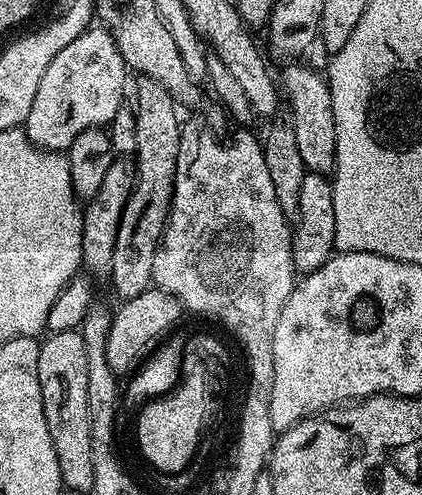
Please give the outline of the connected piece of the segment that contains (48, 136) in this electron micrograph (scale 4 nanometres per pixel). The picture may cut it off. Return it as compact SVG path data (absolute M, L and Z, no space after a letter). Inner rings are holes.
M84 30L47 64L31 112L23 123L25 135L42 150L65 152L81 132L108 127L123 104L125 74L125 61L108 30Z

